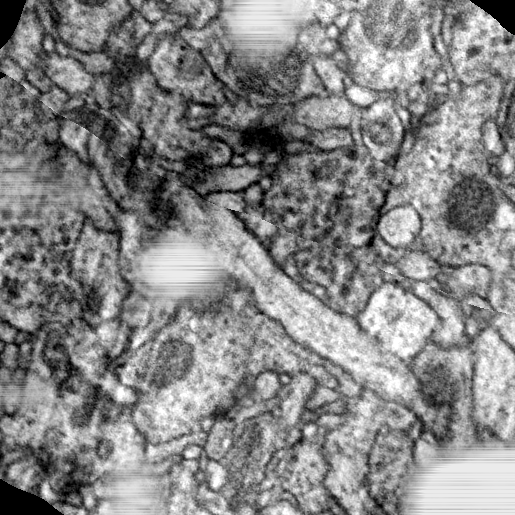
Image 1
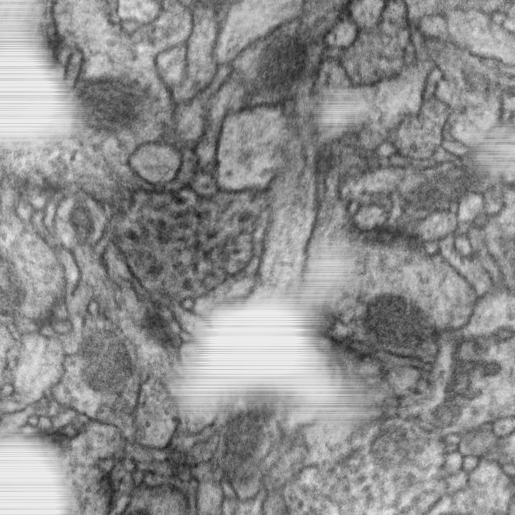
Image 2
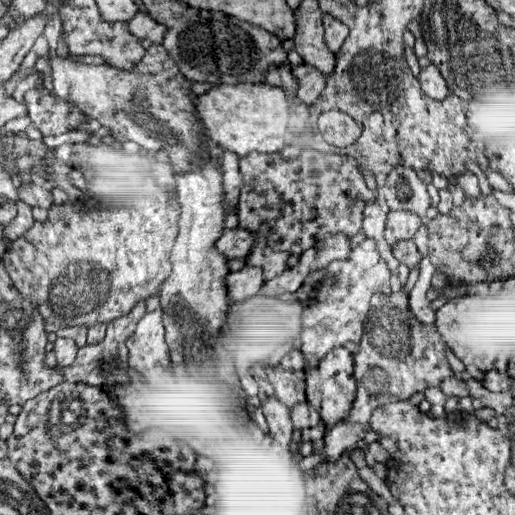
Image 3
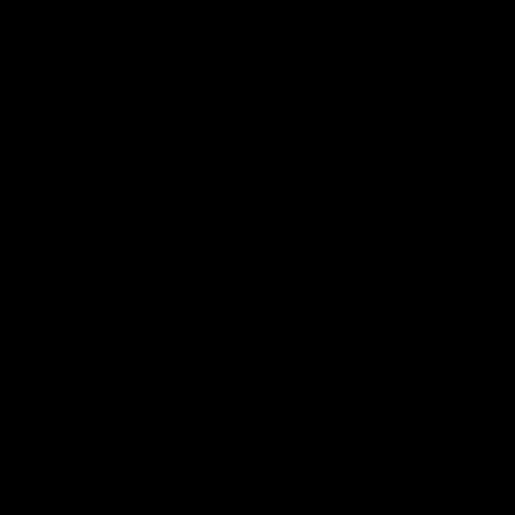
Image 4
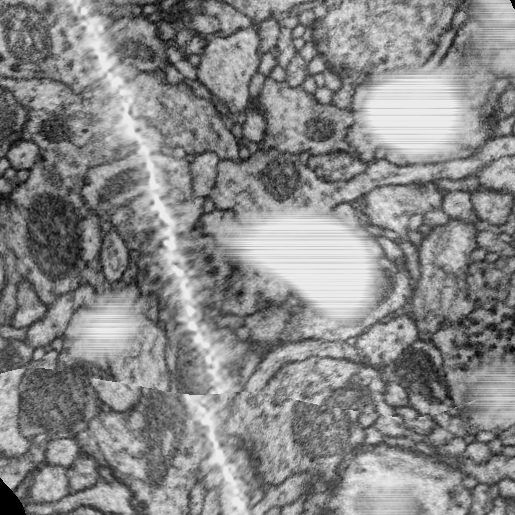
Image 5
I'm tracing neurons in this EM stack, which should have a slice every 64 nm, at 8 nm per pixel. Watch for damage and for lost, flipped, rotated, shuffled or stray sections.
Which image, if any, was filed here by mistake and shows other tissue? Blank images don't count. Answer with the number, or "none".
none

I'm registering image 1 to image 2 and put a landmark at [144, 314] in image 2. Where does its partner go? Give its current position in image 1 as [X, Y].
[283, 136]

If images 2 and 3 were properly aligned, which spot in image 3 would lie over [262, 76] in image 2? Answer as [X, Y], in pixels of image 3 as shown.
[242, 58]

